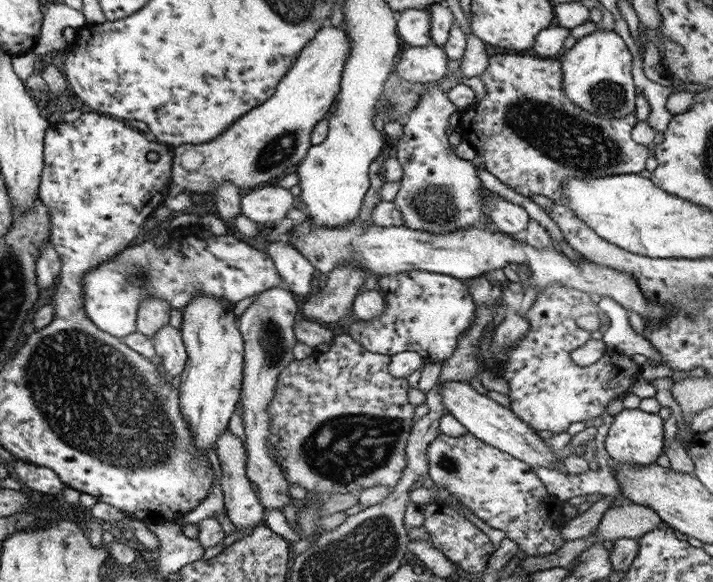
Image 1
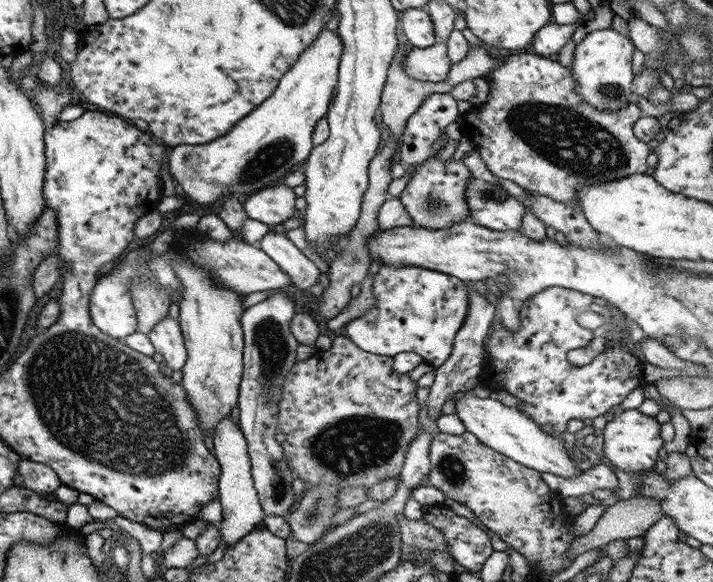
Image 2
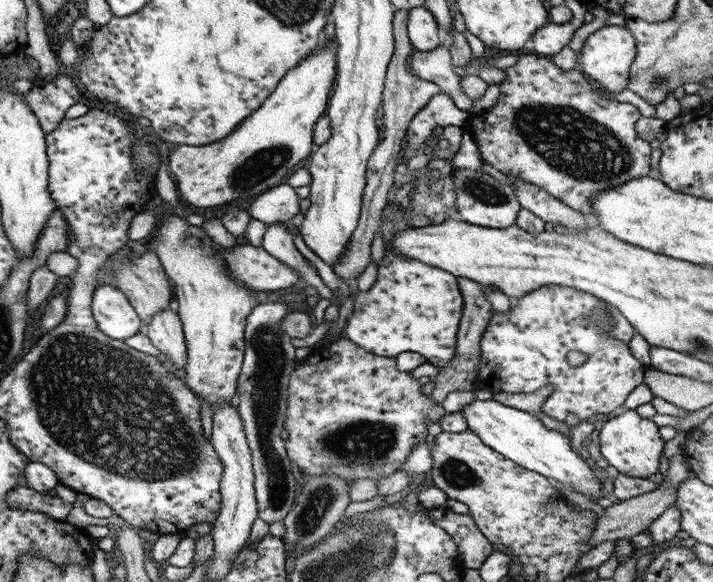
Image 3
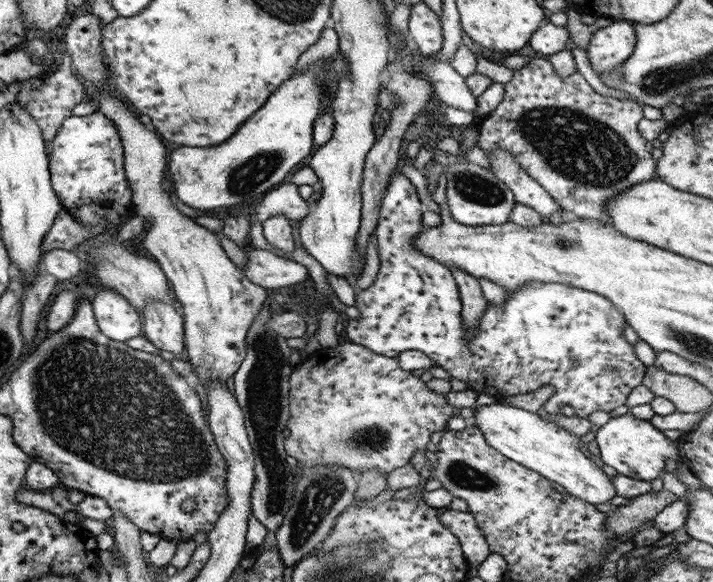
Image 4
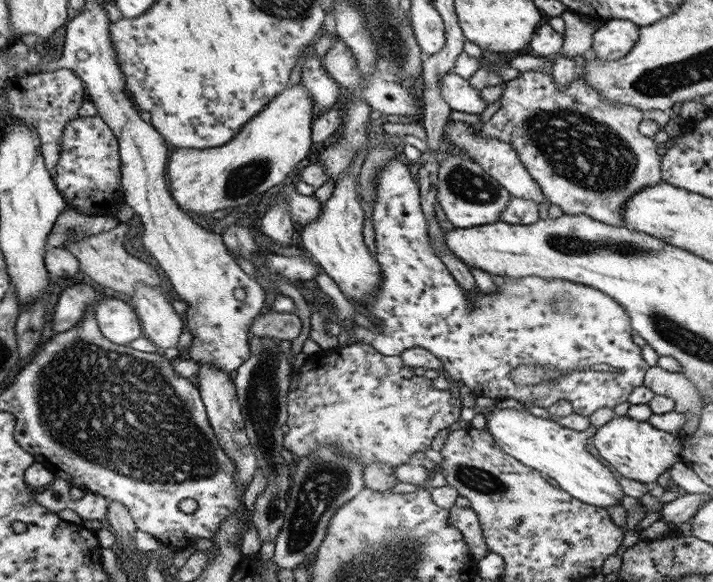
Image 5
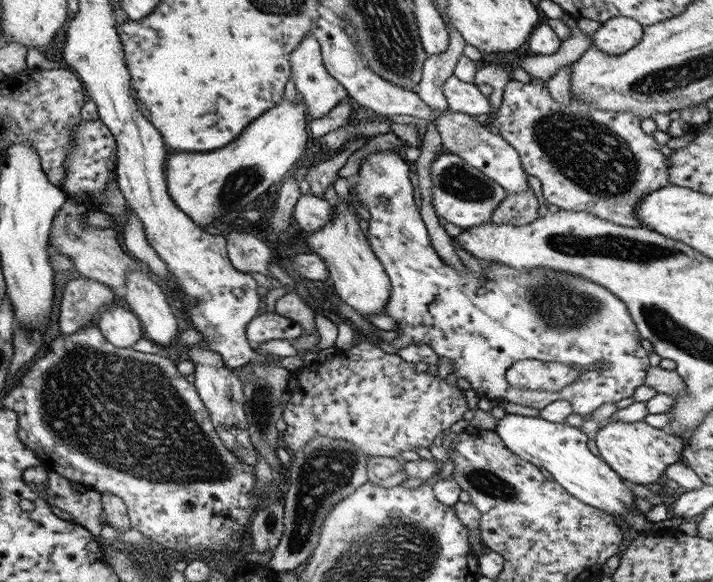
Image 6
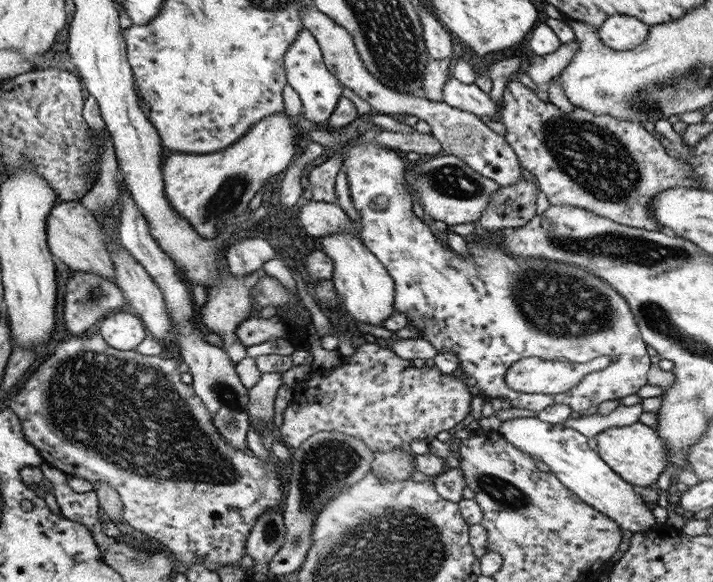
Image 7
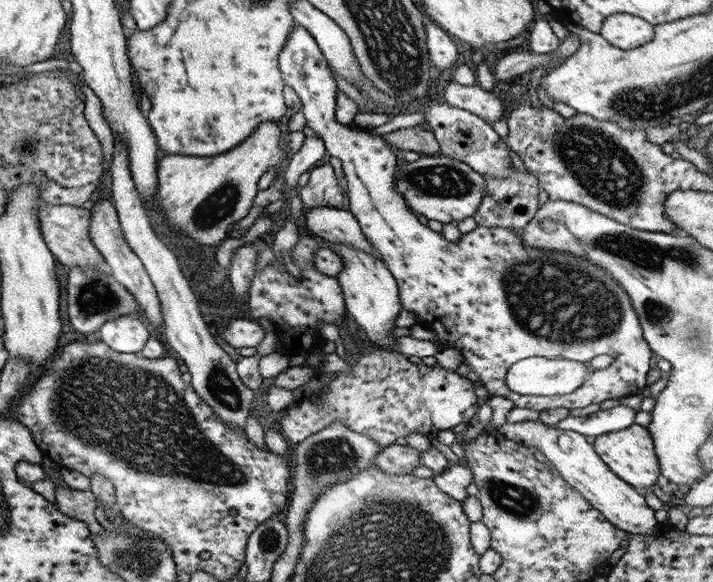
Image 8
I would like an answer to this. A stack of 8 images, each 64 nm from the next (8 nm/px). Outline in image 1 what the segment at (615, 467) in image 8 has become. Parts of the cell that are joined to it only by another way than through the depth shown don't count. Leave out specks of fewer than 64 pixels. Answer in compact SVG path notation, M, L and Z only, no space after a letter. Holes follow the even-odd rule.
M638 408L623 409L613 416L603 442L604 449L611 459L620 463L629 463L631 466L653 464L663 448L663 423L657 413L649 414Z

